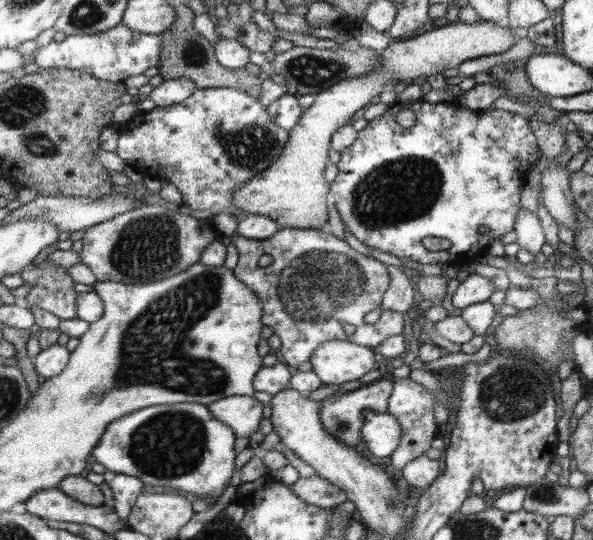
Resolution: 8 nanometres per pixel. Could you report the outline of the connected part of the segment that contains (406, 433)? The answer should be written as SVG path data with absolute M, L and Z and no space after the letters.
M455 374L452 375L452 387L448 387L448 384L443 380L440 383L441 394L433 394L429 392L425 386L413 382L411 378L395 379L393 395L390 397L389 410L391 416L397 416L402 425L402 438L398 444L398 450L391 456L391 468L388 469L391 474L399 475L407 464L410 464L411 460L415 460L423 453L427 452L431 448L431 442L433 438L437 436L437 420L435 420L435 414L433 414L433 408L435 404L440 402L446 408L450 409L454 404L454 388L457 388L458 380Z

